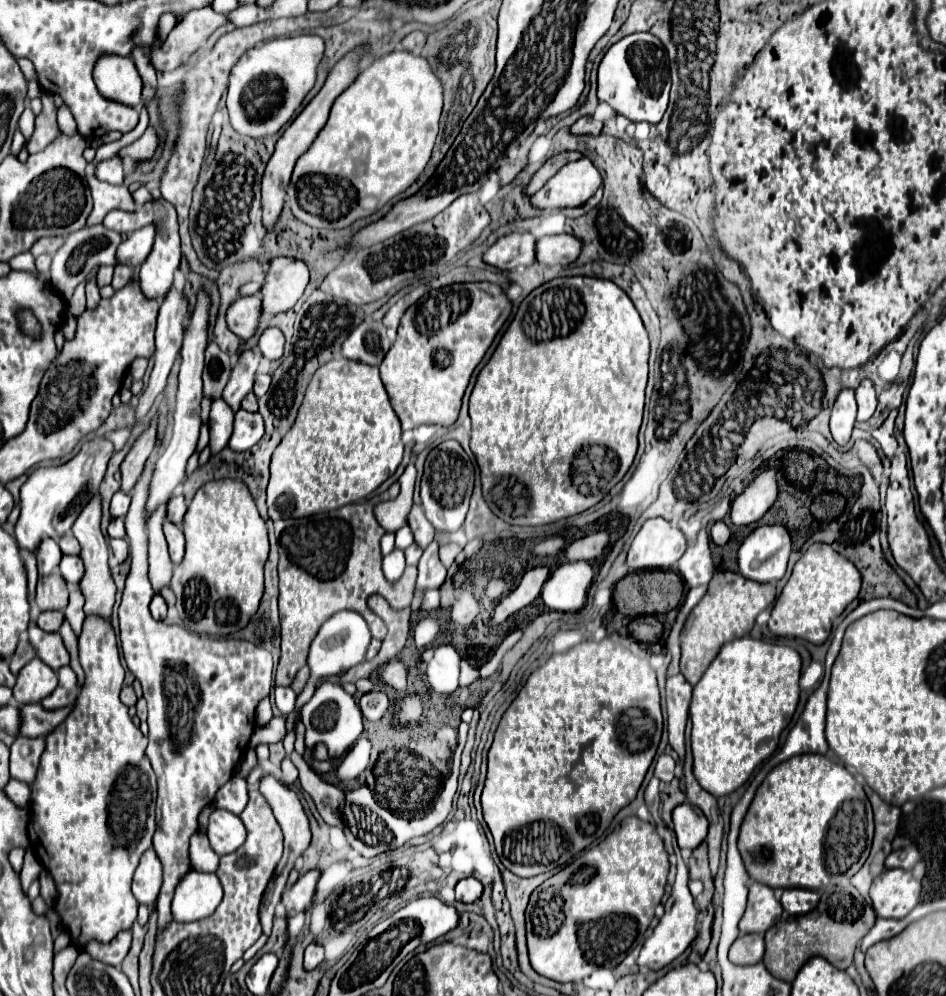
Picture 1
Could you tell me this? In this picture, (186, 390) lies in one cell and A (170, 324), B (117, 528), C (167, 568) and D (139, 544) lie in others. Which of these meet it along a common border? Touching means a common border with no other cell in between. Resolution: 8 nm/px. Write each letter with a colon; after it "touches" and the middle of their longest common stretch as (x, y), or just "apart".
A: touches (181, 345)
B: apart
C: touches (157, 506)
D: touches (152, 470)

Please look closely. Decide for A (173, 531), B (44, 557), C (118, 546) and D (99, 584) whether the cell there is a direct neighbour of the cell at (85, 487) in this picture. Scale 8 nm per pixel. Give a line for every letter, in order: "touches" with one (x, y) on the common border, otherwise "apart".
A: apart
B: touches (44, 539)
C: apart
D: touches (82, 509)

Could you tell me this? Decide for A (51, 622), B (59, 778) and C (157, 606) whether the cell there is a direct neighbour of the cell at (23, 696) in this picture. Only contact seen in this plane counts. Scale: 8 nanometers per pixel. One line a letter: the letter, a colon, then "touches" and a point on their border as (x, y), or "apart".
A: apart
B: apart
C: apart

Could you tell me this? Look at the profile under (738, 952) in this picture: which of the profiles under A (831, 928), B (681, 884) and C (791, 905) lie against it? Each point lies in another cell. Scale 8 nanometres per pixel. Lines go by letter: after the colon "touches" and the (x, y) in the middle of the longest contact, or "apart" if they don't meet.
A: touches (764, 947)
B: apart
C: apart

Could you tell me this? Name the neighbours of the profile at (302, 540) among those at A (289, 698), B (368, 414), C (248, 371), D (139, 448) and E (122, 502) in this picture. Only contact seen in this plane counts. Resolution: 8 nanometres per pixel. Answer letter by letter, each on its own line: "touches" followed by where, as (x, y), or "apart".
A: touches (282, 686)
B: touches (300, 517)
C: apart
D: apart
E: apart

